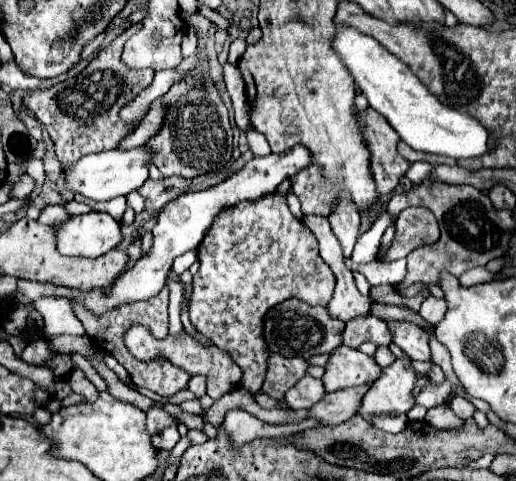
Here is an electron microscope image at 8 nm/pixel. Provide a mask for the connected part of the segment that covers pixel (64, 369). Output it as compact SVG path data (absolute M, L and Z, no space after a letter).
M59 355L59 357L55 359L55 363L47 363L47 365L53 369L55 379L67 379L67 375L69 375L71 369L73 369L73 363L71 363L71 357L69 357L69 355Z

